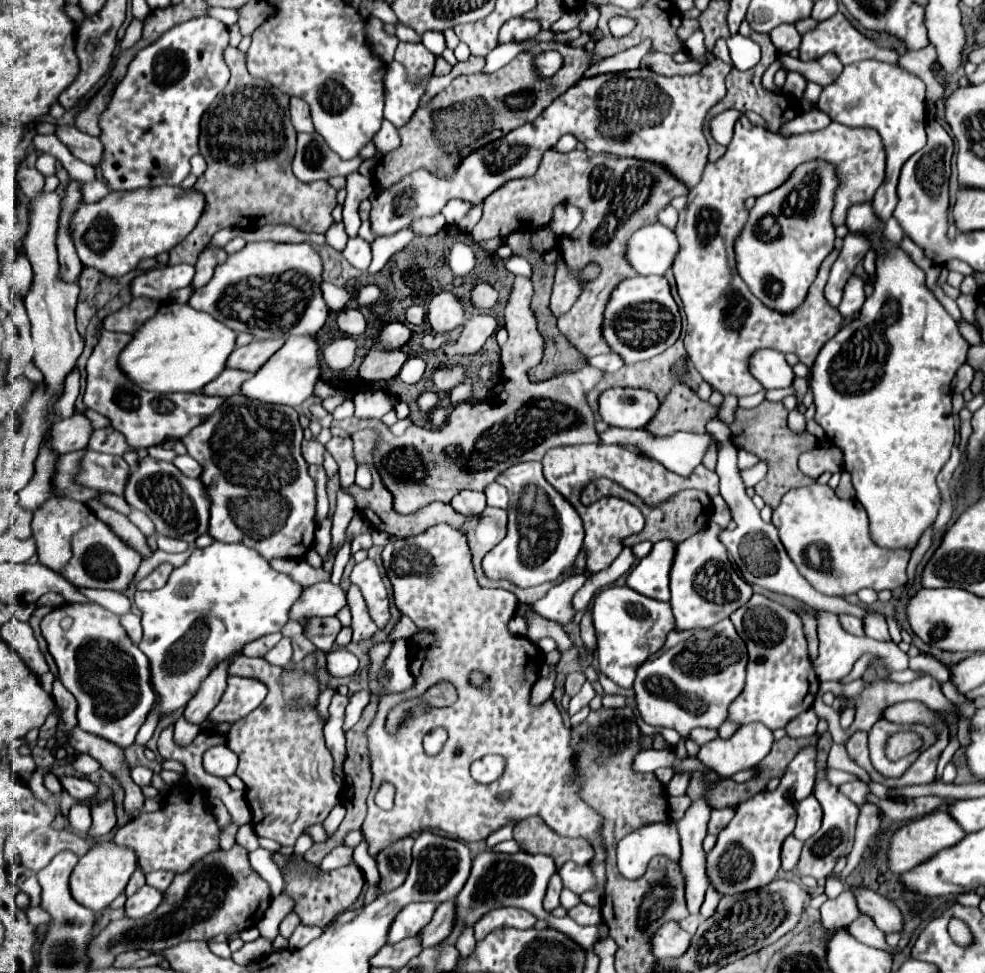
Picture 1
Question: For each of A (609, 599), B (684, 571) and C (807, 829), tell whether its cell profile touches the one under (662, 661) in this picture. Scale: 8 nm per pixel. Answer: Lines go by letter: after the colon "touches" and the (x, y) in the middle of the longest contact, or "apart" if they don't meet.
A: touches (648, 657)
B: touches (701, 627)
C: apart

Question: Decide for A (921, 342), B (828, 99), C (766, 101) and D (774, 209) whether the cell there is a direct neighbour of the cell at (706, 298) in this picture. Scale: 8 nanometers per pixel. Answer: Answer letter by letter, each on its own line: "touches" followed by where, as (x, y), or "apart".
A: touches (823, 345)
B: touches (882, 147)
C: touches (719, 157)
D: touches (809, 161)

